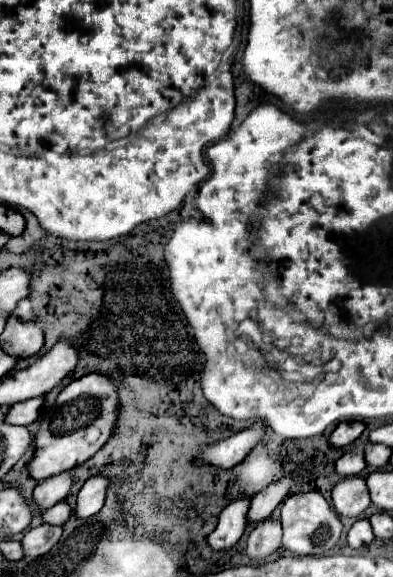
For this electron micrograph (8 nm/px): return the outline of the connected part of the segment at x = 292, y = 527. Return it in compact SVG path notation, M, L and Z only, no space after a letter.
M319 492L293 494L283 502L281 508L281 524L283 524L283 546L301 556L321 556L331 550L341 536L341 520L337 512L327 504L327 500Z

